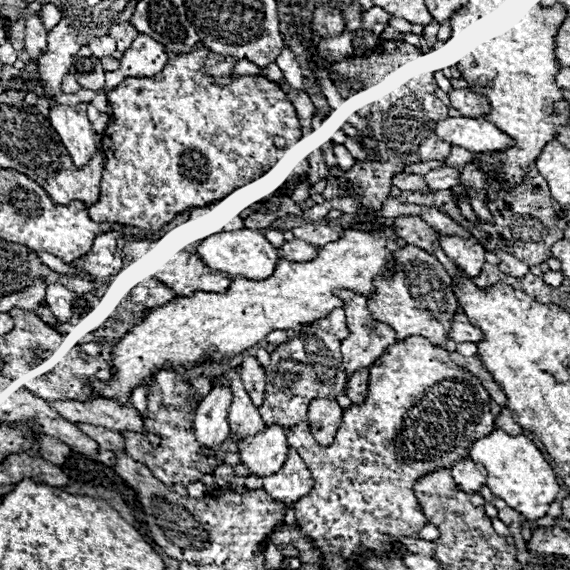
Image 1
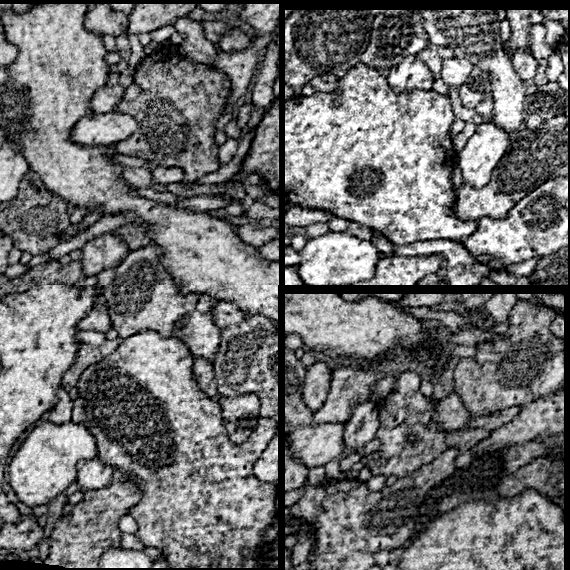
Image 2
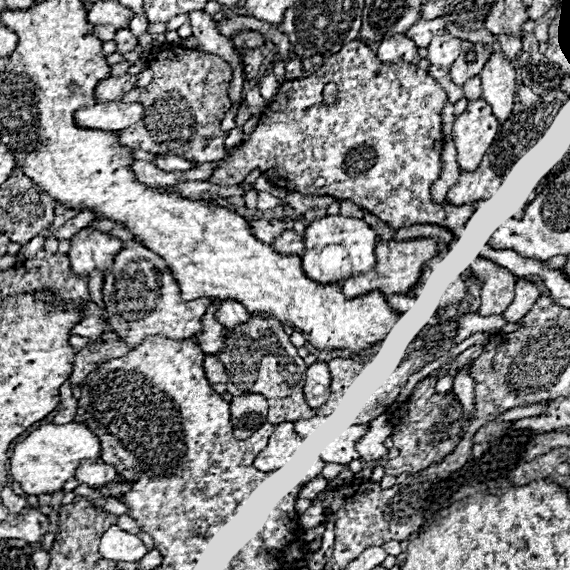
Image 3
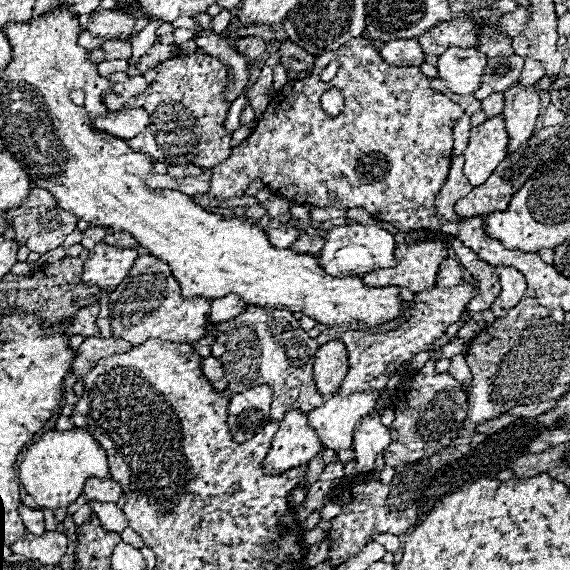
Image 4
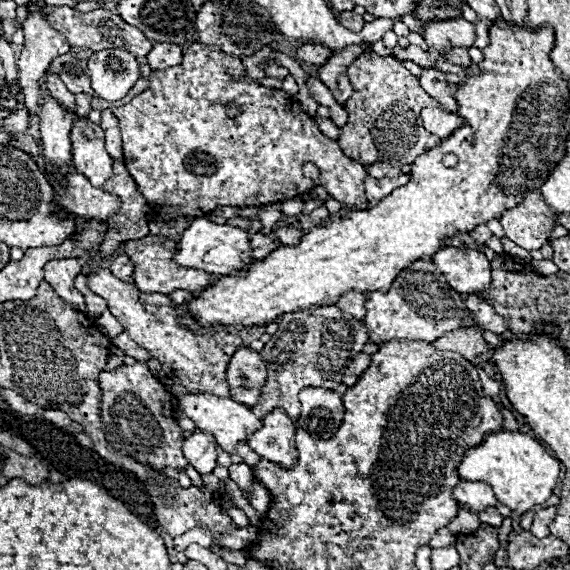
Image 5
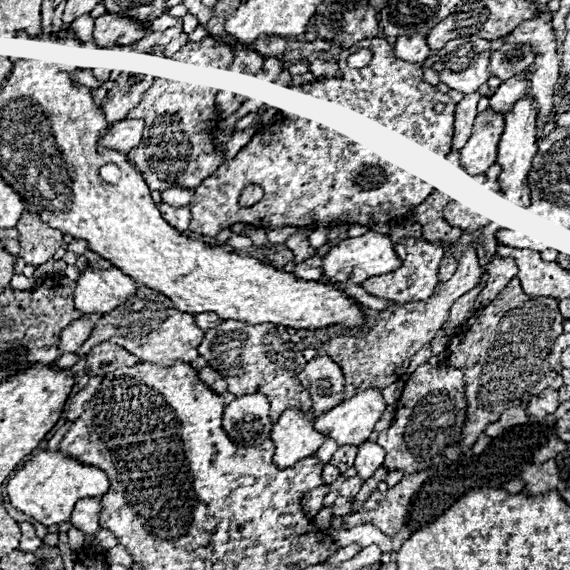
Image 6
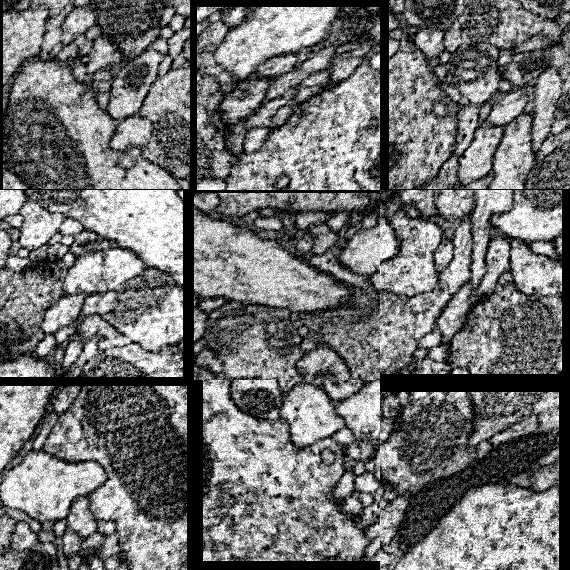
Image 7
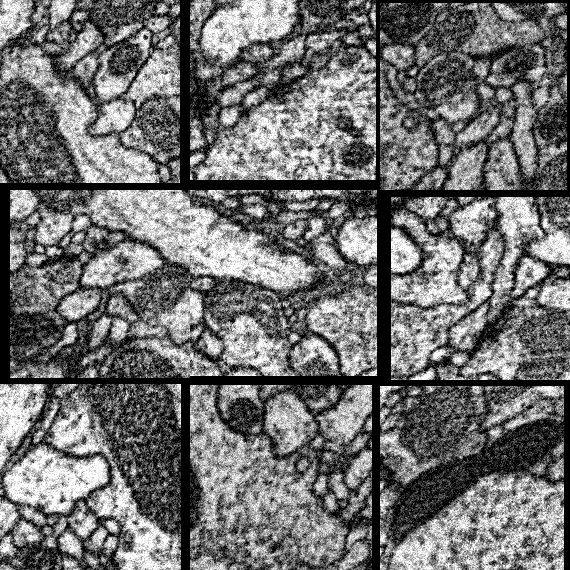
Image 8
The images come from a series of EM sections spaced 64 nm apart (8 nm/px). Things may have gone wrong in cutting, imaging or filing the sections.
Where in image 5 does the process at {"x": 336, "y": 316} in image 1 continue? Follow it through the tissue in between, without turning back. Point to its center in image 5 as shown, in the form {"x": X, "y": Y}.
{"x": 353, "y": 303}

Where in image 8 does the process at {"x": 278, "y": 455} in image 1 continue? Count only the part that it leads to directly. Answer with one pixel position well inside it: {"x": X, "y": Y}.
{"x": 339, "y": 427}

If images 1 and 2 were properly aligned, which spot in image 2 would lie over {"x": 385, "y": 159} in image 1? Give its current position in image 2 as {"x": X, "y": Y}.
{"x": 184, "y": 156}

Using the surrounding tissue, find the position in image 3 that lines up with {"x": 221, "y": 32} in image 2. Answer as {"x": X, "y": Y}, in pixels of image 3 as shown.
{"x": 231, "y": 24}

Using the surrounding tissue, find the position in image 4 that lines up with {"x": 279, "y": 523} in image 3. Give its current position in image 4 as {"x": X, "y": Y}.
{"x": 264, "y": 520}

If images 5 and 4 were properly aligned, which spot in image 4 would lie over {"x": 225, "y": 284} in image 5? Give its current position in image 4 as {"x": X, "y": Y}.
{"x": 353, "y": 279}

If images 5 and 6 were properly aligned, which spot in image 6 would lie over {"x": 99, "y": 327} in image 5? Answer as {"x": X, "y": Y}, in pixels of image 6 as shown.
{"x": 460, "y": 328}

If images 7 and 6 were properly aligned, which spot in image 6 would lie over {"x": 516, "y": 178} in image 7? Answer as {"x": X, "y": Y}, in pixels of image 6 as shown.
{"x": 520, "y": 172}

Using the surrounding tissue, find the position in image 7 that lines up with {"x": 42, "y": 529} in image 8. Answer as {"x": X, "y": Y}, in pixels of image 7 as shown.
{"x": 42, "y": 535}

